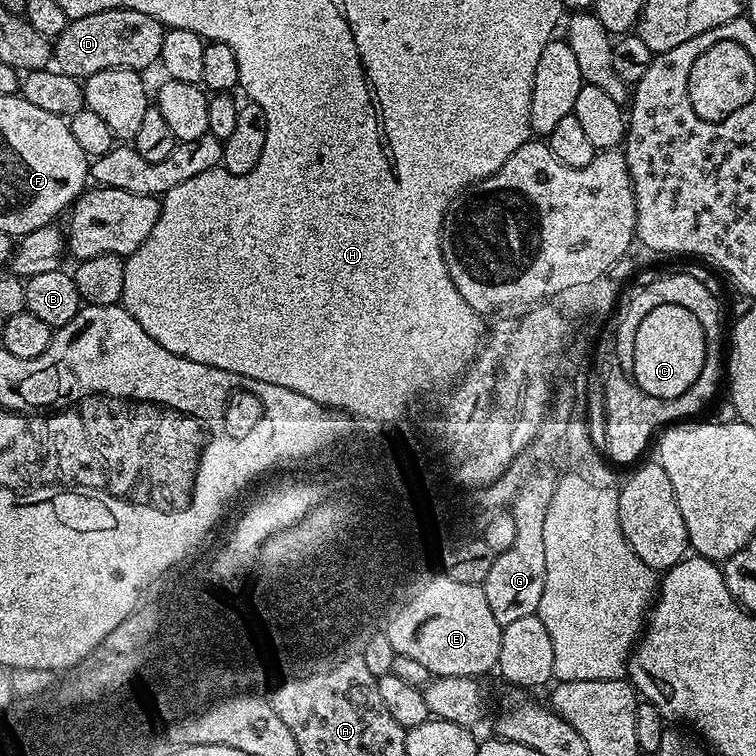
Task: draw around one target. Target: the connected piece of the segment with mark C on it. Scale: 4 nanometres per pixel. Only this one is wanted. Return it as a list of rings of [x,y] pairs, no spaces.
[[[662,305],[646,311],[634,340],[634,360],[630,376],[634,383],[654,398],[676,398],[698,378],[706,358],[702,326],[694,314],[682,306]]]

